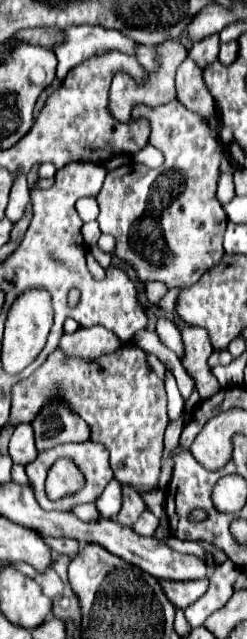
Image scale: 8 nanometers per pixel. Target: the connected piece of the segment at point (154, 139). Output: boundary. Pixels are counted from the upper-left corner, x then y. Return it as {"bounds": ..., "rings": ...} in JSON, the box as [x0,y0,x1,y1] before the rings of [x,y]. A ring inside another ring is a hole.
{"bounds":[96,101,228,289],"rings":[[[172,101],[158,107],[136,105],[132,109],[130,121],[148,119],[150,123],[150,143],[160,149],[166,157],[164,165],[158,169],[150,169],[140,163],[128,163],[118,167],[106,175],[106,181],[96,195],[100,215],[100,231],[108,233],[116,239],[116,253],[120,259],[128,261],[142,281],[164,281],[168,289],[174,287],[188,287],[194,285],[204,271],[212,265],[218,265],[224,251],[216,251],[212,247],[222,247],[224,231],[228,225],[226,213],[216,199],[216,185],[220,175],[220,161],[222,161],[222,147],[220,139],[210,131],[208,125],[200,123],[192,111],[184,109],[180,101]]]}

